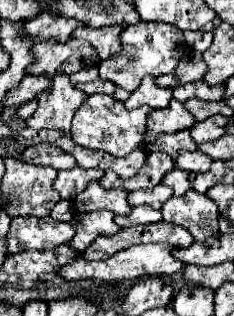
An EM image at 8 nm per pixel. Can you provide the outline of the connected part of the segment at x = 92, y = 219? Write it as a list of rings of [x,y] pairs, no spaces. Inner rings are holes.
[[[92,211],[92,213],[76,213],[70,221],[76,235],[70,241],[70,247],[82,253],[96,237],[114,235],[120,227],[114,223],[112,211]]]

